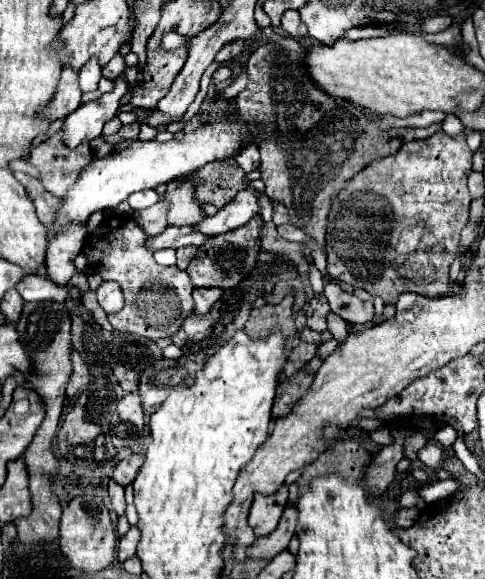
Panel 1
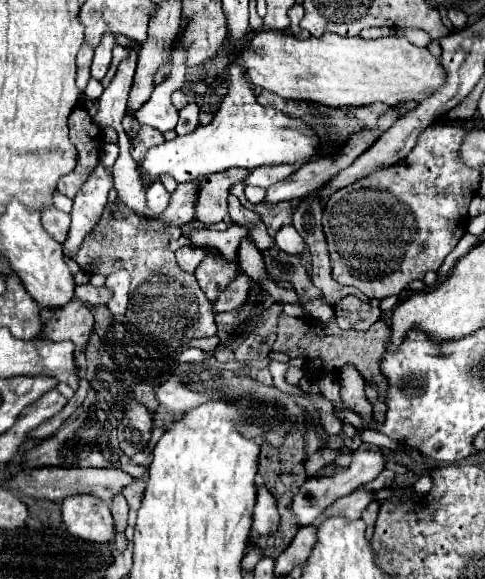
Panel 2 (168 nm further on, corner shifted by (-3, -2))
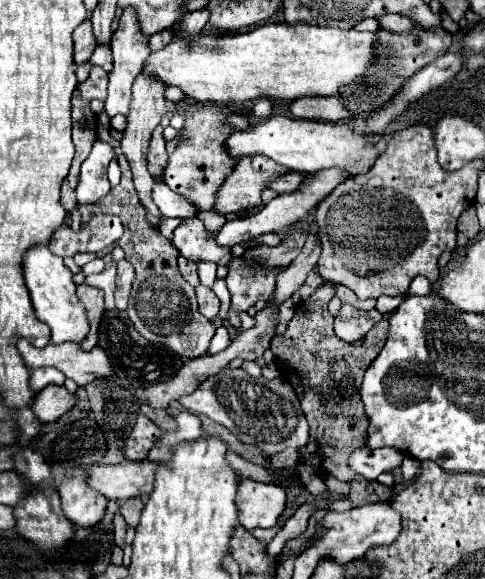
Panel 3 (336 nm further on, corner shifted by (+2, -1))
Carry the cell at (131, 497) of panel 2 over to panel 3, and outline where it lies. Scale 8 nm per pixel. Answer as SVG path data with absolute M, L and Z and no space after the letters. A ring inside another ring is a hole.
M131 497L131 499L127 499L127 501L123 501L123 503L119 505L119 511L121 511L123 519L125 519L131 527L137 527L137 523L139 523L139 513L141 513L143 505L145 505L145 503L143 503L141 497Z

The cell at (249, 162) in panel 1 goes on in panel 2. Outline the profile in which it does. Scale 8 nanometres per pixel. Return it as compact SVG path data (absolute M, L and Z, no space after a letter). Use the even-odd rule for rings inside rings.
M286 164L286 166L260 166L260 168L254 168L250 172L250 176L246 178L246 184L260 186L260 188L270 188L276 182L286 180L286 176L292 176L296 170L298 170L298 166L294 166L294 164Z

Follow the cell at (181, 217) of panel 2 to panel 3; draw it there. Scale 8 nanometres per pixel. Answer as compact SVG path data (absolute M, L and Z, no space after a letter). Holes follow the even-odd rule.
M197 103L189 107L185 111L185 129L181 131L185 141L175 149L165 167L163 181L171 187L171 191L189 199L199 211L209 211L213 207L217 187L221 187L225 175L229 175L235 163L235 159L229 159L229 155L221 151L221 139L229 135L229 127L223 123L223 115L229 111L229 107L213 103Z

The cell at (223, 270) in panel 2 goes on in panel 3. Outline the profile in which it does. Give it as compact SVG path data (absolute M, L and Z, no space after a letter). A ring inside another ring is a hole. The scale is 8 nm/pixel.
M199 283L199 285L195 287L195 291L197 291L197 301L199 301L199 311L201 311L207 319L217 317L217 313L219 313L219 299L217 299L217 295L213 293L213 289Z

